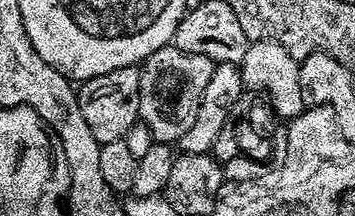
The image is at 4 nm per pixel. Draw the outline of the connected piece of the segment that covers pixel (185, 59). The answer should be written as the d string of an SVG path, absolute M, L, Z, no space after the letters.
M172 45L160 47L154 55L140 64L141 80L139 81L139 119L149 127L154 140L159 143L176 144L195 125L195 113L199 113L199 101L203 101L203 89L207 89L207 81L211 81L214 62L199 53L180 51Z

